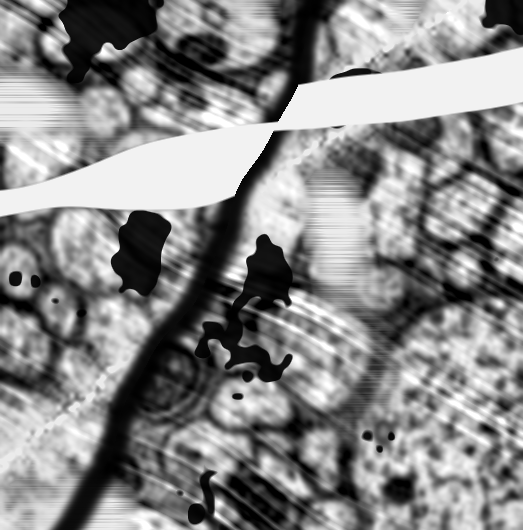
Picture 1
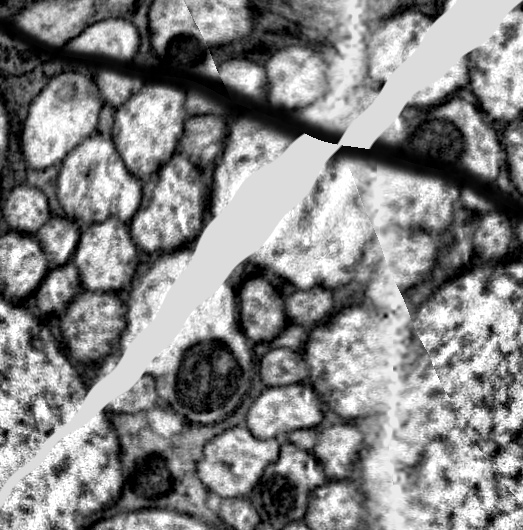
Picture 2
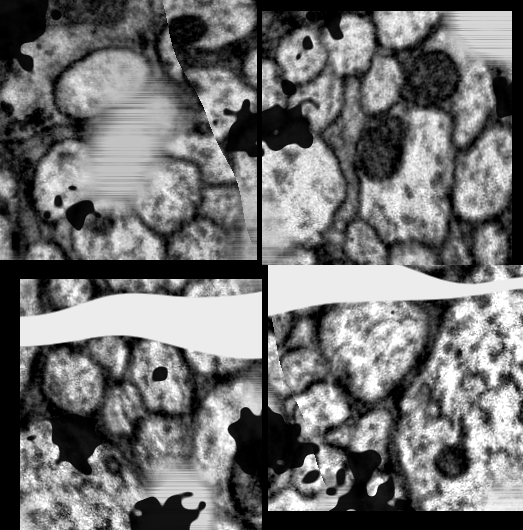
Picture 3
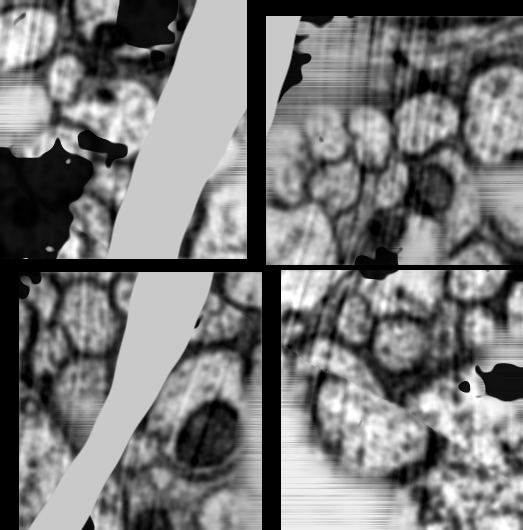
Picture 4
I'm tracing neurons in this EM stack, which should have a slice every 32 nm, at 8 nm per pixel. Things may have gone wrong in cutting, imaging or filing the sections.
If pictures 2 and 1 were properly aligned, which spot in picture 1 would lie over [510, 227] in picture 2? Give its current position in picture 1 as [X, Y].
[481, 257]

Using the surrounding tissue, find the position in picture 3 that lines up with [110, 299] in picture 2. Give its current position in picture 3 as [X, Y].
[175, 423]

